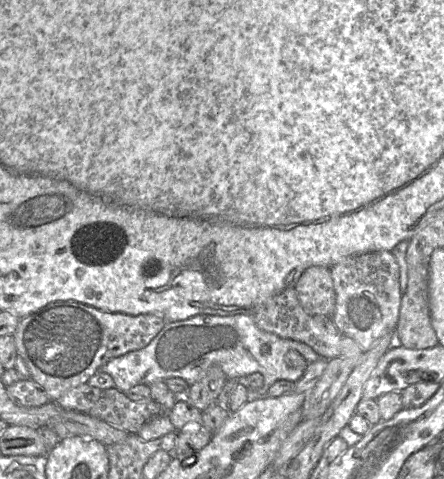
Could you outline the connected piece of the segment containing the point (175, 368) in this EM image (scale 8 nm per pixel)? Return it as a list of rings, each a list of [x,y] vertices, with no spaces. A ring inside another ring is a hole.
[[[245,313],[229,315],[196,315],[186,320],[167,322],[154,339],[143,349],[129,352],[120,357],[114,358],[101,367],[99,371],[109,374],[115,383],[115,387],[126,393],[135,385],[150,386],[157,381],[165,381],[168,378],[179,377],[184,379],[190,386],[198,382],[211,366],[219,366],[230,380],[237,381],[248,389],[248,401],[266,396],[269,388],[278,380],[296,382],[304,374],[303,369],[290,367],[285,362],[285,354],[295,350],[299,352],[308,363],[315,362],[321,357],[309,345],[278,335],[266,332],[258,328],[253,317]],[[268,345],[268,354],[262,354],[261,347]],[[252,373],[260,373],[264,377],[264,384],[261,389],[251,389],[247,377]]]

